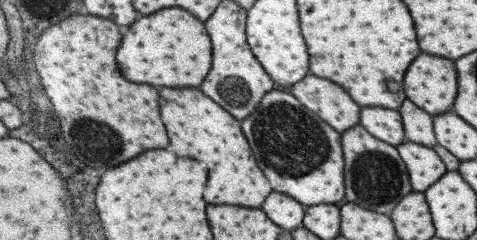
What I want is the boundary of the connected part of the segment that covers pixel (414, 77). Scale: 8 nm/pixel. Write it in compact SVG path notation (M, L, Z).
M418 55L404 73L404 93L416 107L436 115L444 113L456 97L456 73L448 59Z

